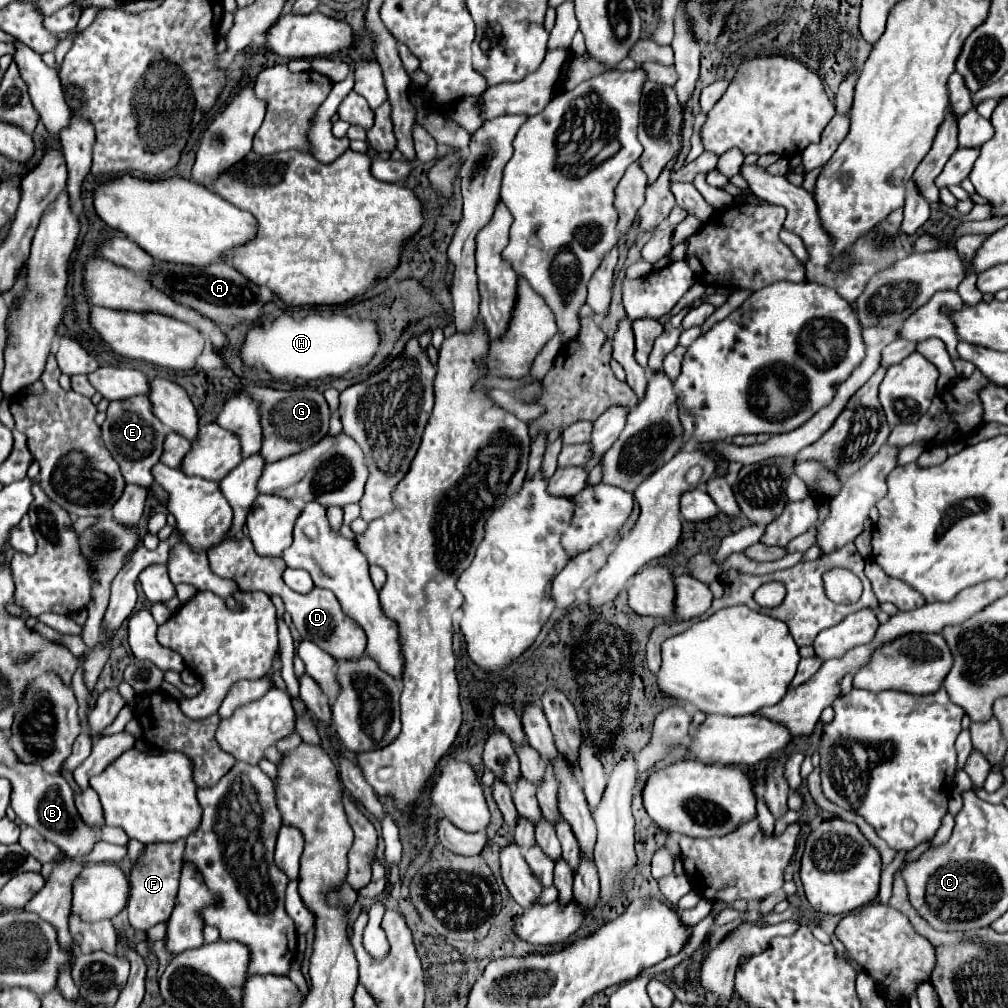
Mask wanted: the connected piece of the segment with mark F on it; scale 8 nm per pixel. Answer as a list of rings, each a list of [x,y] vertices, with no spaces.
[[[175,840],[169,844],[147,844],[141,860],[133,866],[131,874],[131,896],[129,896],[129,924],[135,930],[149,930],[151,926],[165,922],[175,906],[181,864],[183,864],[185,840]]]

